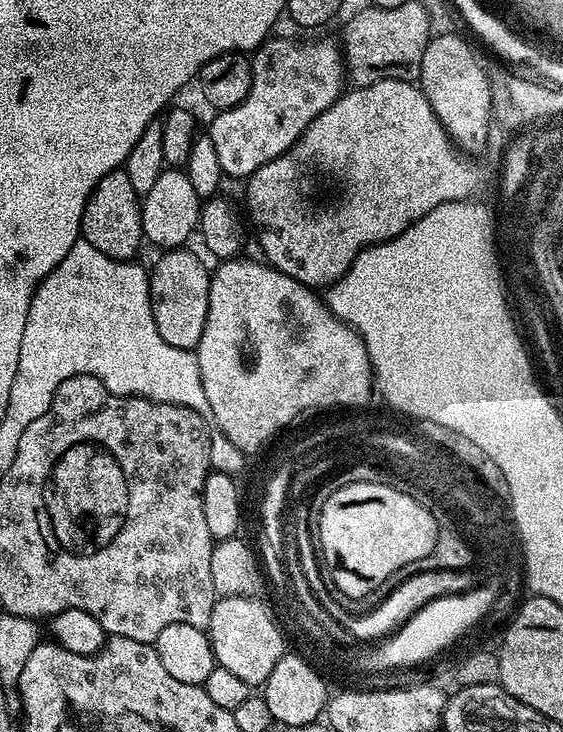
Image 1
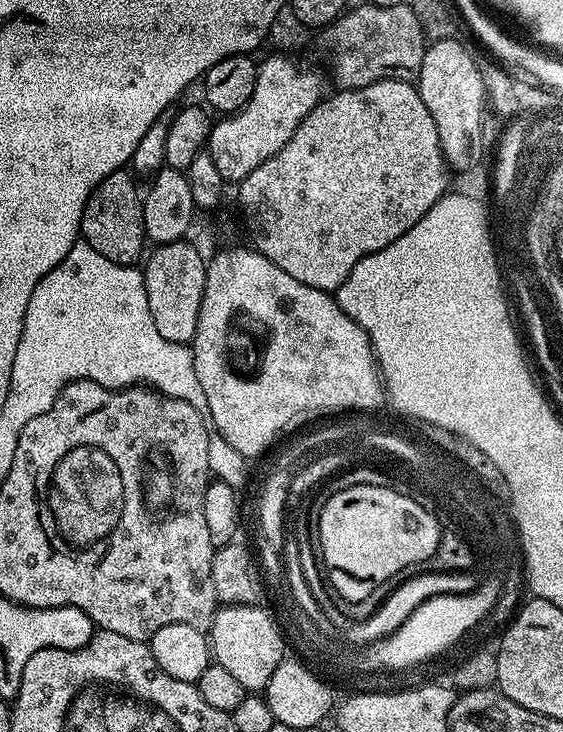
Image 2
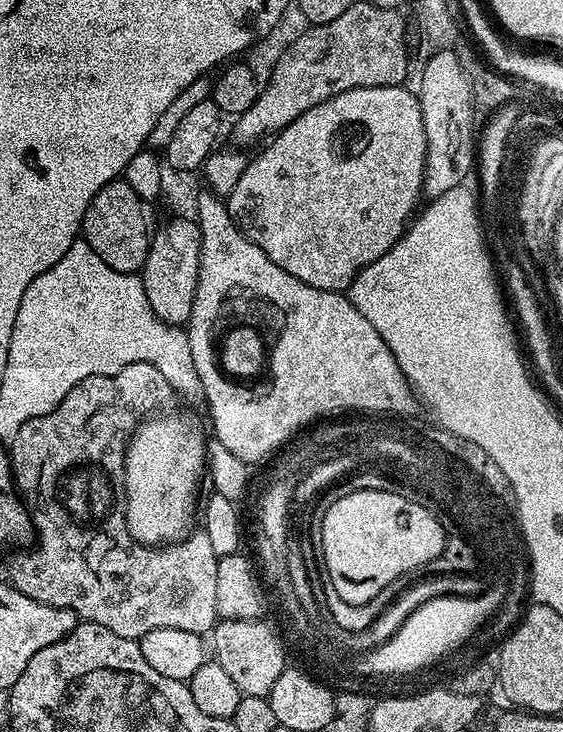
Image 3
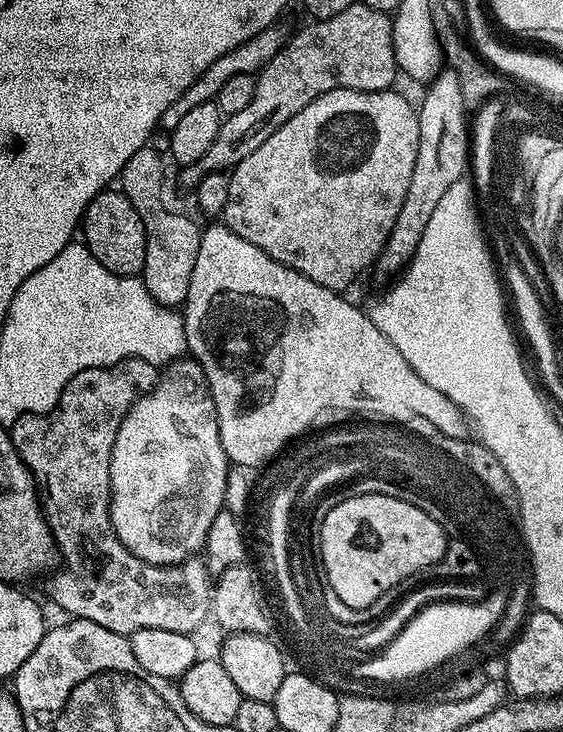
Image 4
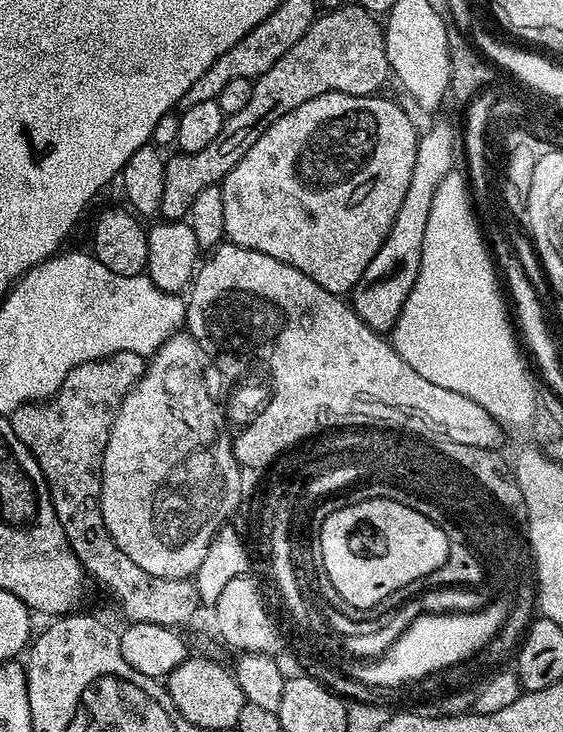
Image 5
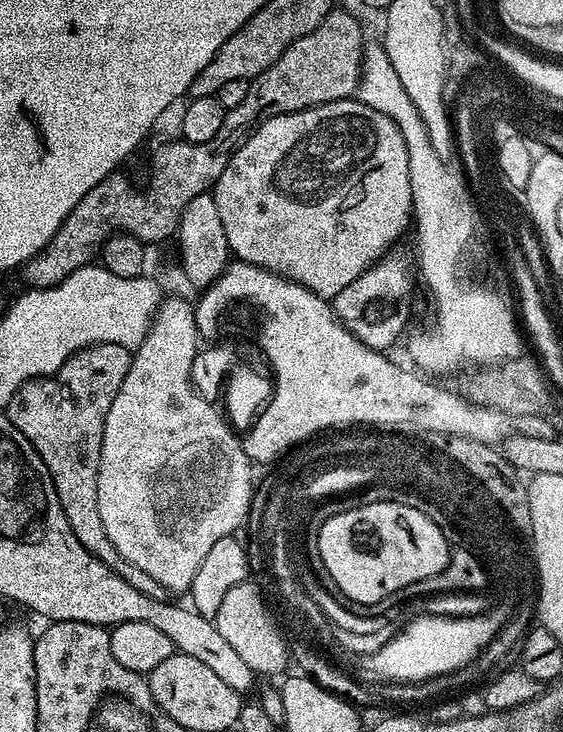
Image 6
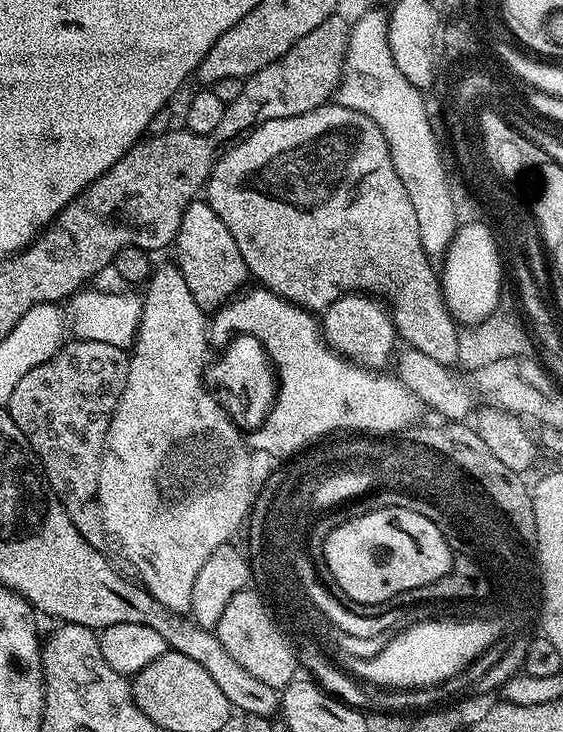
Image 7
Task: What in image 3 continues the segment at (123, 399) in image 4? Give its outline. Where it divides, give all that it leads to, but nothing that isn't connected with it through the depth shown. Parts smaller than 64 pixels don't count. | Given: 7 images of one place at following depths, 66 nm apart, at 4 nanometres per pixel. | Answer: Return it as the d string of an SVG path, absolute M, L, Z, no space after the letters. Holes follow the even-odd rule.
M134 362L130 366L118 370L118 374L113 376L82 378L82 382L78 382L78 386L74 386L74 390L70 390L70 394L66 394L66 398L62 398L62 402L50 414L30 418L30 422L26 422L26 426L22 426L22 430L18 430L18 434L14 434L14 438L10 441L12 479L15 487L21 493L28 492L27 499L33 500L33 504L30 504L30 515L36 548L29 547L27 550L17 551L20 553L9 562L6 579L13 588L26 594L26 598L34 598L34 602L42 602L55 608L68 608L71 612L75 612L81 621L96 624L106 630L114 630L114 634L137 642L146 634L150 634L150 630L169 628L170 630L190 630L208 634L215 629L218 610L218 558L210 546L210 538L206 538L206 534L202 530L193 530L184 539L177 540L174 544L159 546L139 544L128 532L128 523L124 513L124 451L128 449L128 441L132 439L133 432L140 427L145 417L160 410L155 410L155 408L160 408L163 404L170 403L171 400L174 400L174 393L170 382L166 382L166 378L162 378L162 370L158 370L158 366L153 364Z

